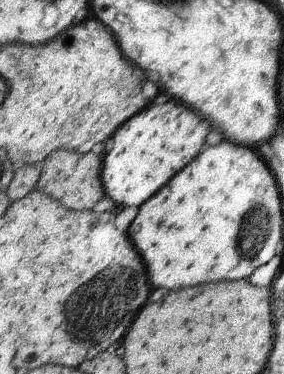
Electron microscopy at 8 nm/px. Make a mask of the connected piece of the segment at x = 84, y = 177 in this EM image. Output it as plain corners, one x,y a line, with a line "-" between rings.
65,148
54,151
43,163
43,168
37,189
62,201
70,210
92,210
105,196
103,185
99,183
100,156
92,151
77,153

